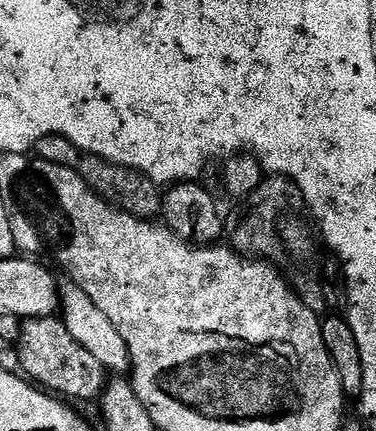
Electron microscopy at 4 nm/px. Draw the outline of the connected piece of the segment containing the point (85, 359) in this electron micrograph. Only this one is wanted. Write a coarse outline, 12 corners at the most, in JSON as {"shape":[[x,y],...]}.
{"shape":[[62,318],[23,323],[32,384],[67,401],[102,396],[109,372]]}

